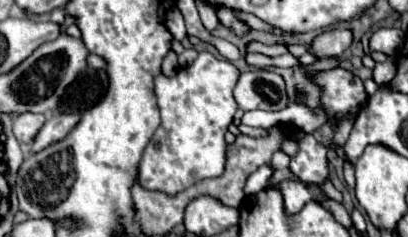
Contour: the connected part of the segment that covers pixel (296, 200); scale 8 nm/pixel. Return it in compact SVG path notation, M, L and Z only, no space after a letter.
M283 181L277 185L277 189L283 193L283 197L287 201L287 211L291 211L293 215L297 215L305 207L307 201L321 199L321 191L317 187L309 189L303 183L295 183L295 181Z

